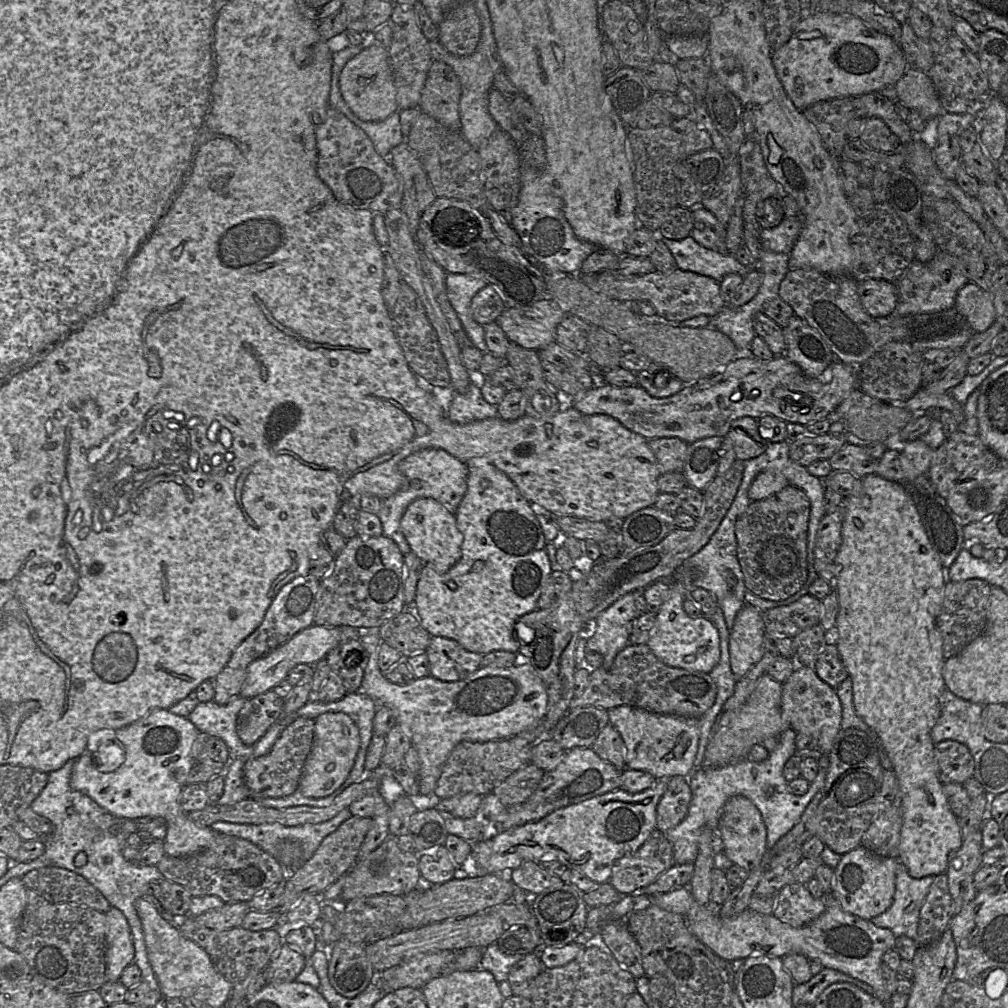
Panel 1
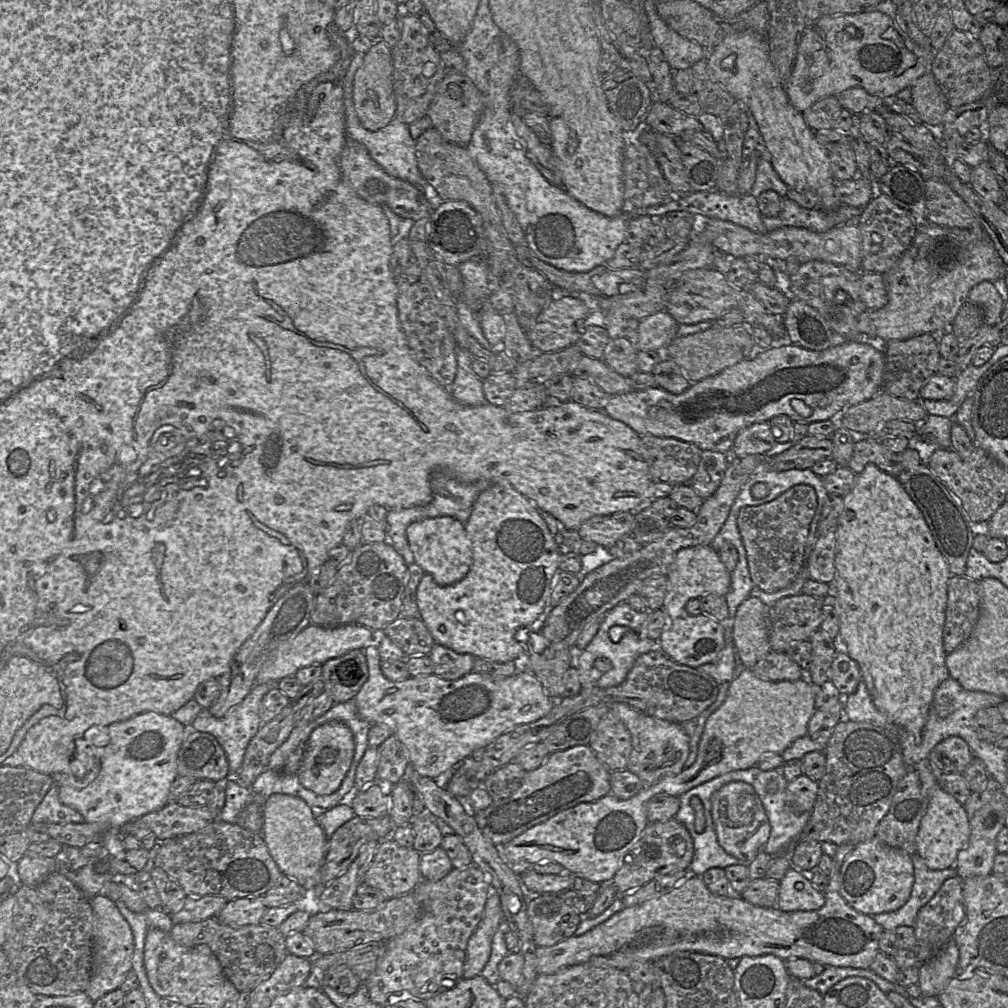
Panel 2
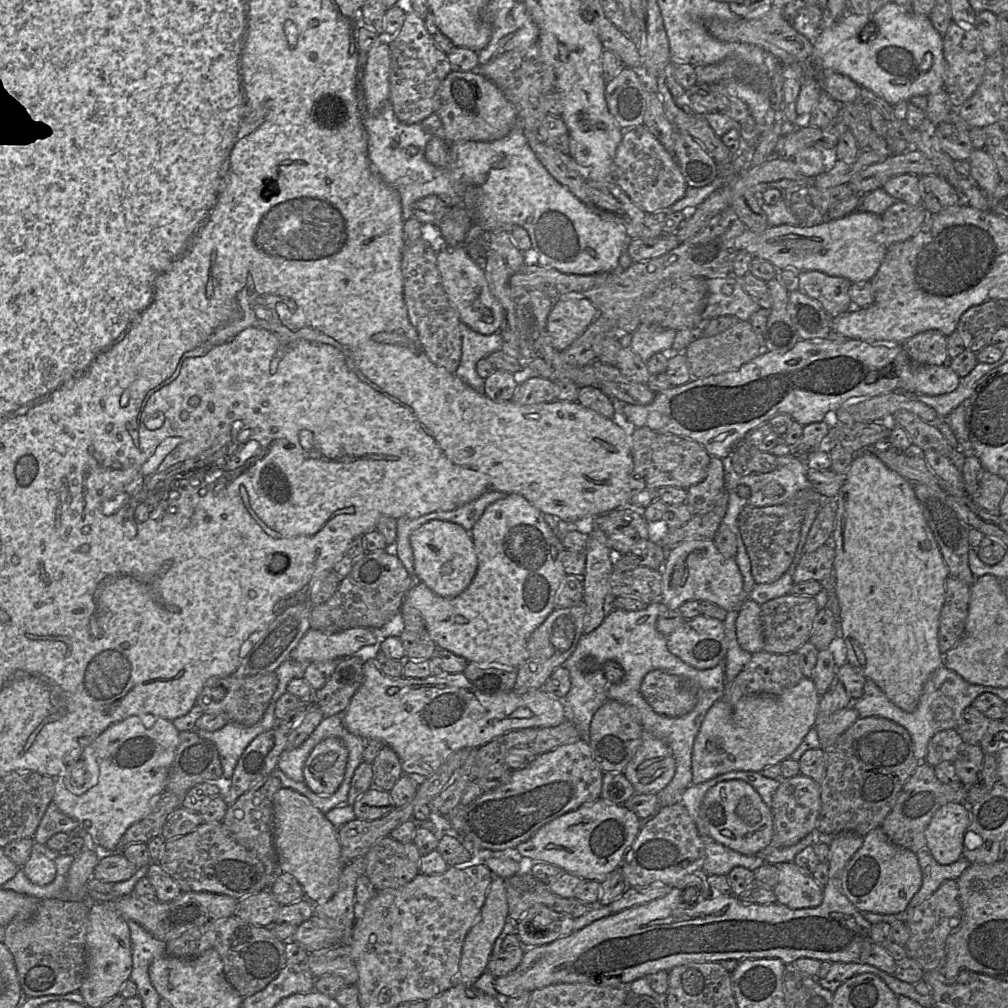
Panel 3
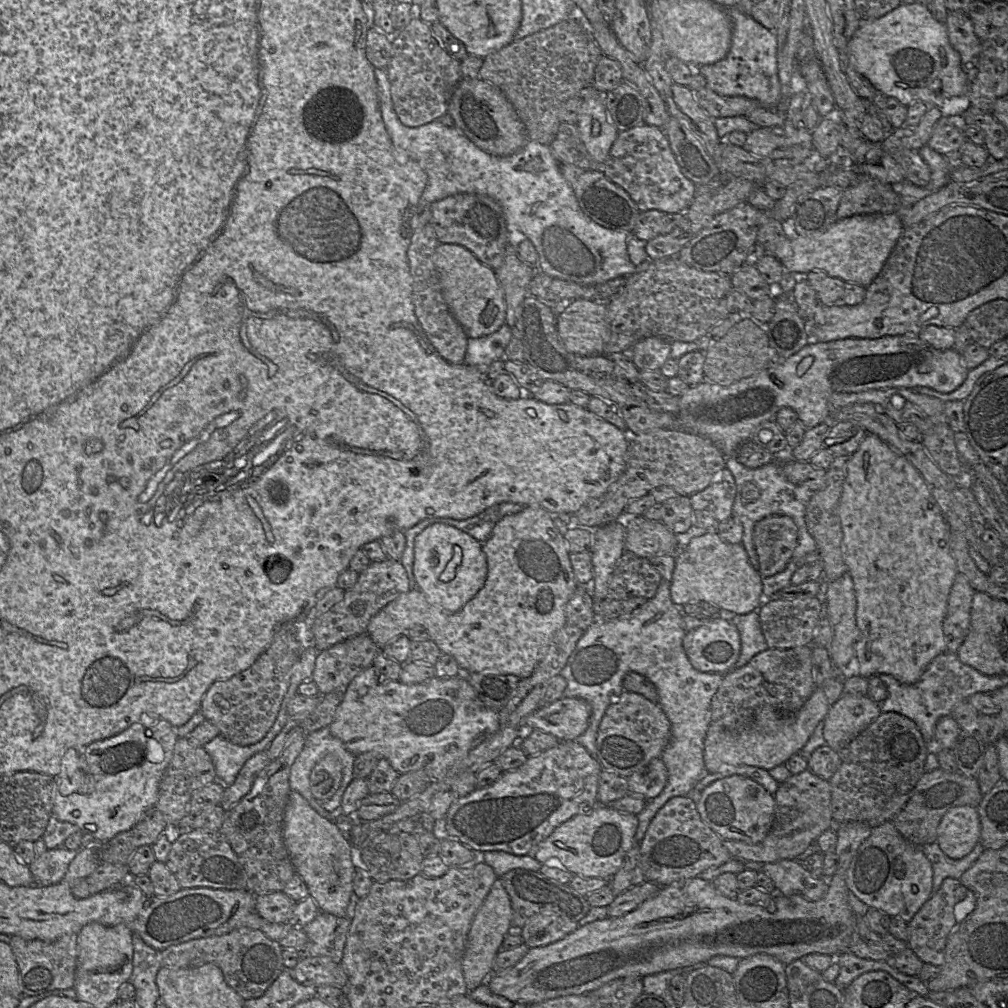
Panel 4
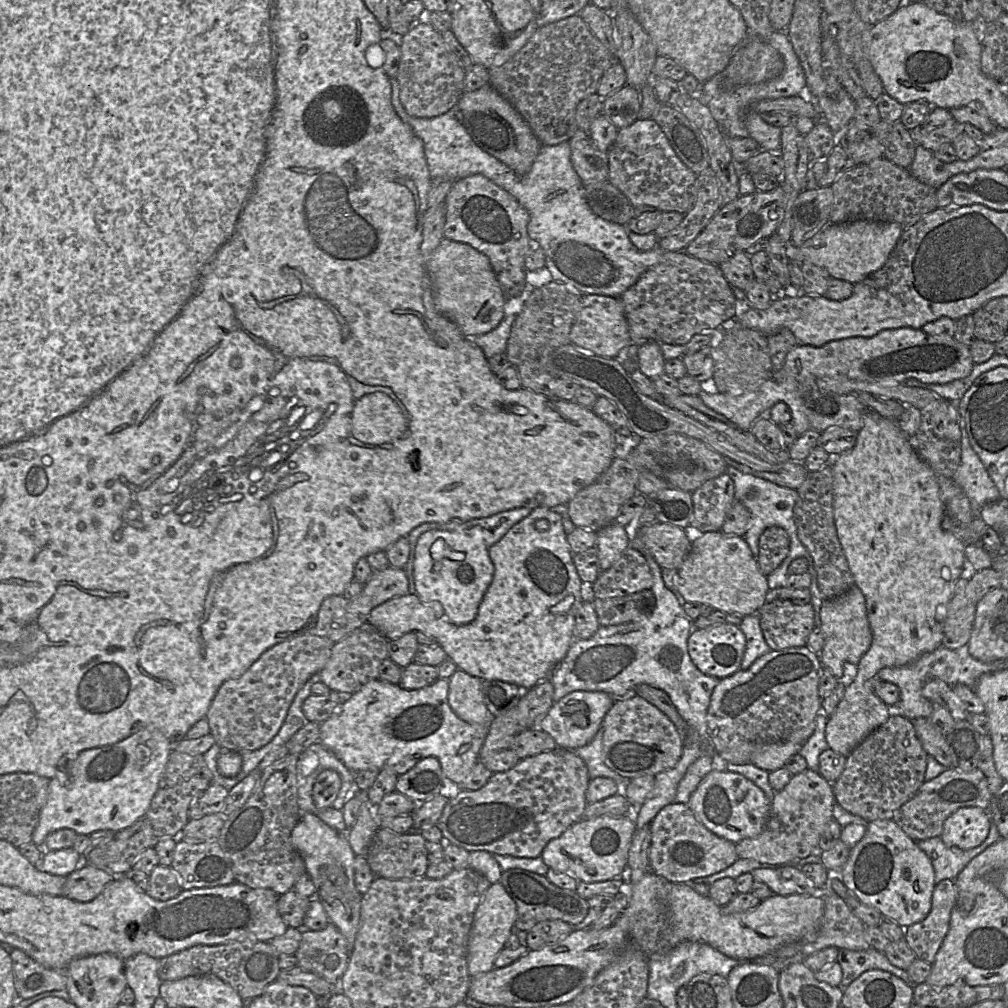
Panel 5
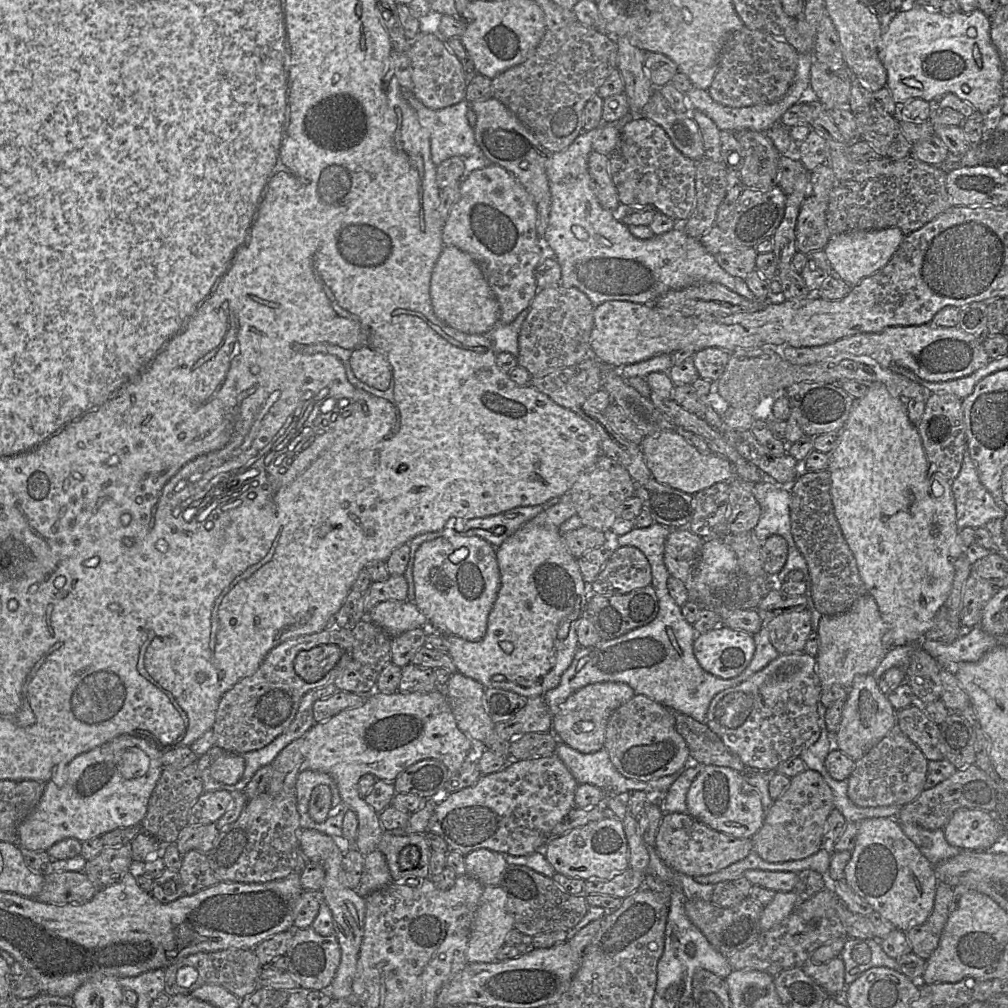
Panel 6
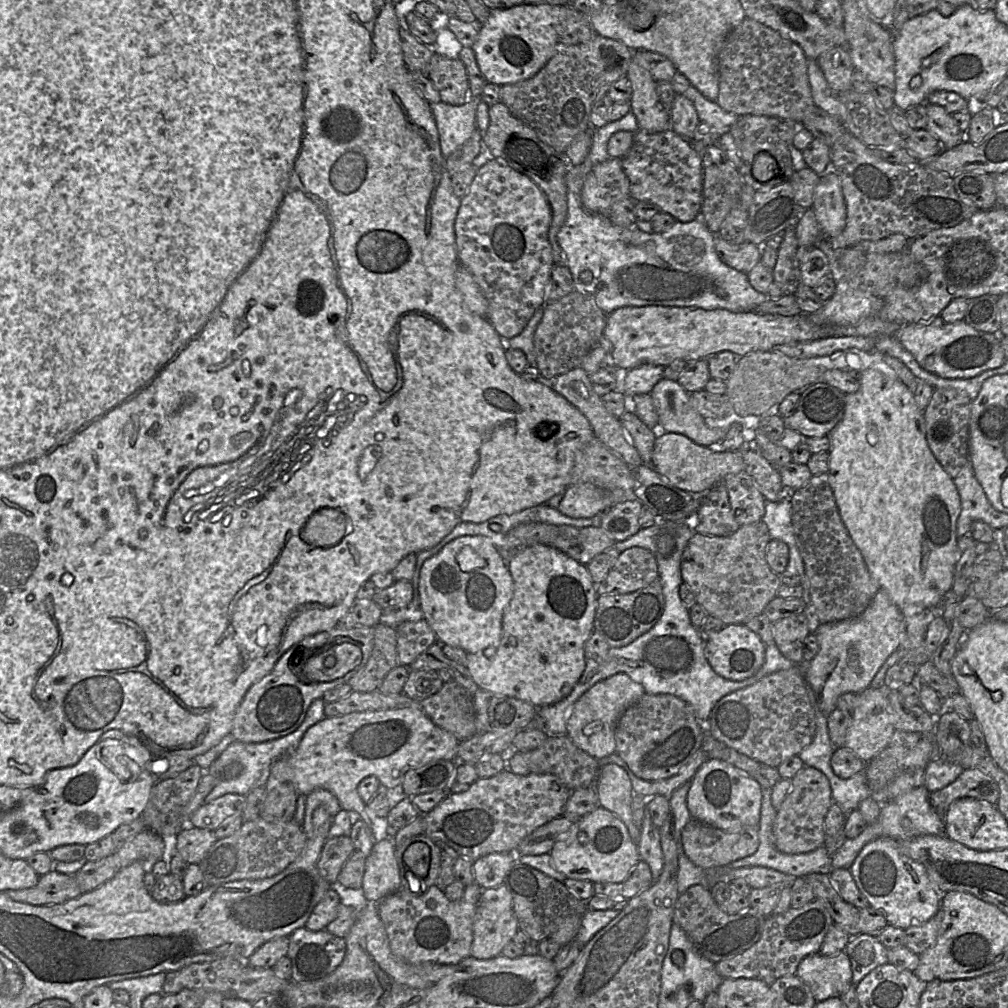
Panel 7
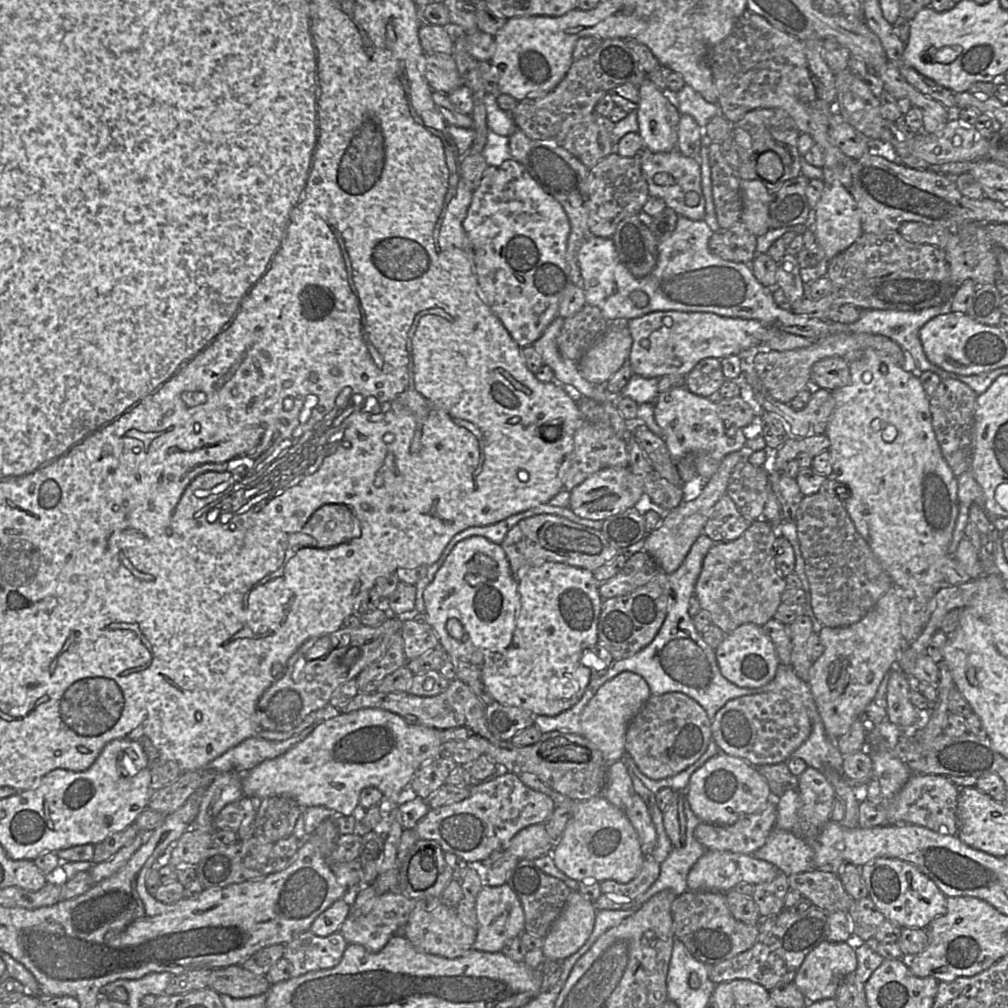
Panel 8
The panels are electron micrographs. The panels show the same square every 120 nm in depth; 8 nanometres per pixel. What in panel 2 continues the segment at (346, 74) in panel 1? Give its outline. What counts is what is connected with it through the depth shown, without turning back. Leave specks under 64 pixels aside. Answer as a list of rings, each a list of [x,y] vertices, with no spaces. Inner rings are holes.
[[[381,38],[365,53],[362,65],[353,80],[353,105],[360,122],[367,129],[377,131],[384,128],[396,115],[396,97],[393,88],[392,48]]]

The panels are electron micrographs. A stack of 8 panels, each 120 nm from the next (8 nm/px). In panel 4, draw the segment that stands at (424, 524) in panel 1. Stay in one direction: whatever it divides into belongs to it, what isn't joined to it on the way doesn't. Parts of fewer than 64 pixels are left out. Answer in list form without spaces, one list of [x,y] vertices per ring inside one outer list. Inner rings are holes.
[[[446,524],[426,527],[415,538],[414,583],[427,600],[448,613],[460,611],[484,586],[487,560],[481,542],[469,534]]]

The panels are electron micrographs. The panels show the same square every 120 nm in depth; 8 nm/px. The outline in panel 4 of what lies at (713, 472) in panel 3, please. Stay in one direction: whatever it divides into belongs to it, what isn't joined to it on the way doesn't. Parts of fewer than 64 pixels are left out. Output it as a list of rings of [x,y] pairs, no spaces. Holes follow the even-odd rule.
[[[725,467],[705,489],[689,496],[693,509],[693,528],[697,531],[692,534],[704,534],[708,531],[717,532],[719,525],[732,515],[735,494],[736,485],[734,477]]]

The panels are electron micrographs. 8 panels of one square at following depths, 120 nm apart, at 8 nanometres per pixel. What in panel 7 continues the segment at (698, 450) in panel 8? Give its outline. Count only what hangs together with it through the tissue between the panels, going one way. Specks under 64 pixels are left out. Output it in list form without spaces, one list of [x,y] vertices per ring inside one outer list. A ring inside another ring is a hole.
[[[662,378],[650,392],[658,416],[658,431],[682,434],[694,443],[715,446],[725,439],[726,433],[710,428],[690,402],[690,393],[677,381]]]

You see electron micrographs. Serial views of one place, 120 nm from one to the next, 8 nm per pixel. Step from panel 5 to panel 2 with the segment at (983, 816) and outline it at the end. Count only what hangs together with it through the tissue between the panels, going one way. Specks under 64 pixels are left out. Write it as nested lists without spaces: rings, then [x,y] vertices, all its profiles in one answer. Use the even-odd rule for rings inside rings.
[[[928,759],[916,763],[912,768],[920,778],[922,788],[926,791],[929,804],[923,816],[916,836],[917,854],[931,870],[943,870],[955,865],[958,852],[966,848],[970,824],[962,804],[941,789],[937,778],[930,768]]]

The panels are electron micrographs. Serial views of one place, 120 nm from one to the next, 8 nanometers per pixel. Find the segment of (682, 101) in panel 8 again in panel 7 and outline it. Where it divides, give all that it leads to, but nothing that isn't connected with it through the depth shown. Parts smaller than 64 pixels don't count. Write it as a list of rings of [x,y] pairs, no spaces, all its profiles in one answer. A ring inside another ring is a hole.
[[[690,86],[683,93],[694,105],[698,118],[705,129],[715,132],[717,136],[728,131],[738,120],[739,116],[722,109],[716,101],[703,96],[695,87]]]

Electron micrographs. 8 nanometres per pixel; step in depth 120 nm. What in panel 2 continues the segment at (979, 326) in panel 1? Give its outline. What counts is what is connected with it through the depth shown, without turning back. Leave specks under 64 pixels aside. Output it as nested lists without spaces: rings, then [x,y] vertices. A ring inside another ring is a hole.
[[[983,281],[973,287],[968,294],[967,302],[973,303],[983,310],[985,325],[997,325],[1004,309],[1004,301],[992,282]]]

